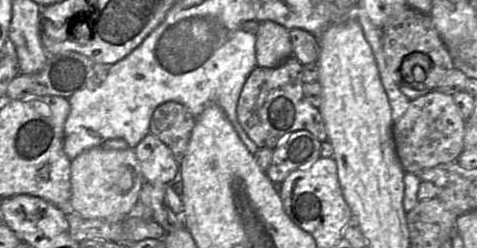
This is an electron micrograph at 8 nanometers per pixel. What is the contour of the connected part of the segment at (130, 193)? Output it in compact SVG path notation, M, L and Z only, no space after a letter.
M102 146L82 152L71 162L71 198L68 211L86 219L123 221L133 214L145 182L134 149L105 150Z

